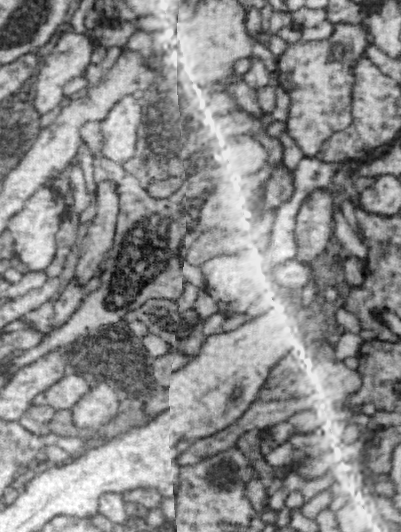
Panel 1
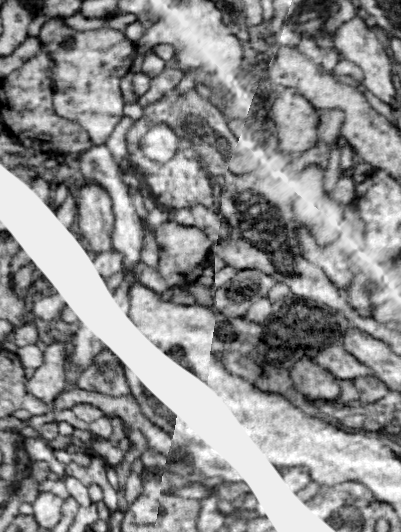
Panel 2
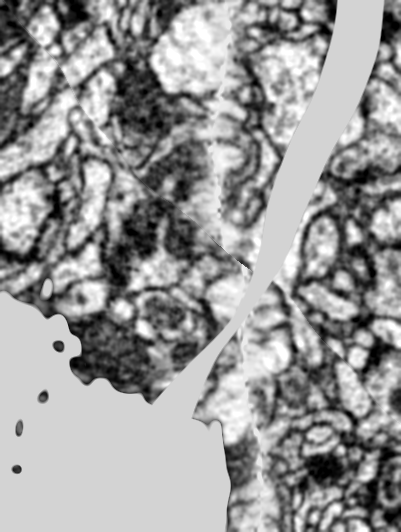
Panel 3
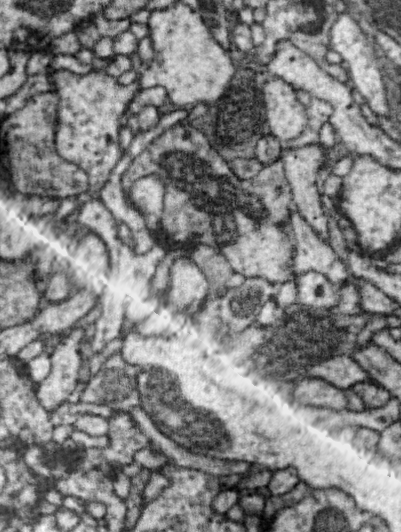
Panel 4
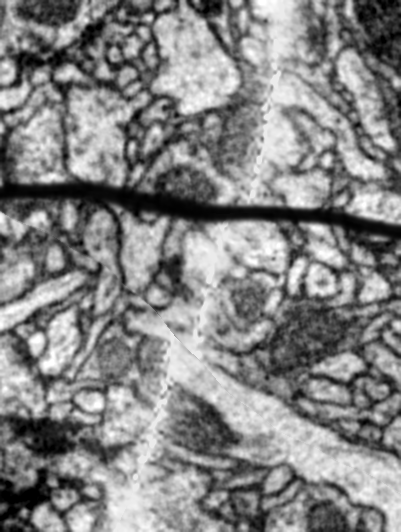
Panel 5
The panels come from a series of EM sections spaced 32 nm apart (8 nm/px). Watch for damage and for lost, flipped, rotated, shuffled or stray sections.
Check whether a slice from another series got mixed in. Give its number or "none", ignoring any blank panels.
none

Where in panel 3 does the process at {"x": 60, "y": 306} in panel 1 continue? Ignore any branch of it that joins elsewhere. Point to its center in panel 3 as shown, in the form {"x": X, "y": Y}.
{"x": 89, "y": 263}

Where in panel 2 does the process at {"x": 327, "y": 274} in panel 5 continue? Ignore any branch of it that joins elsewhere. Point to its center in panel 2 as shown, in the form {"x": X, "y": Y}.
{"x": 251, "y": 232}

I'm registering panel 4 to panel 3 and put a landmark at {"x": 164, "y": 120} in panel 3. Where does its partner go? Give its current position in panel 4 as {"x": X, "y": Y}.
{"x": 216, "y": 131}

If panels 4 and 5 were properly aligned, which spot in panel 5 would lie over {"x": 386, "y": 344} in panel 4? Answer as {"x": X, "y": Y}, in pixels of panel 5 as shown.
{"x": 389, "y": 336}

